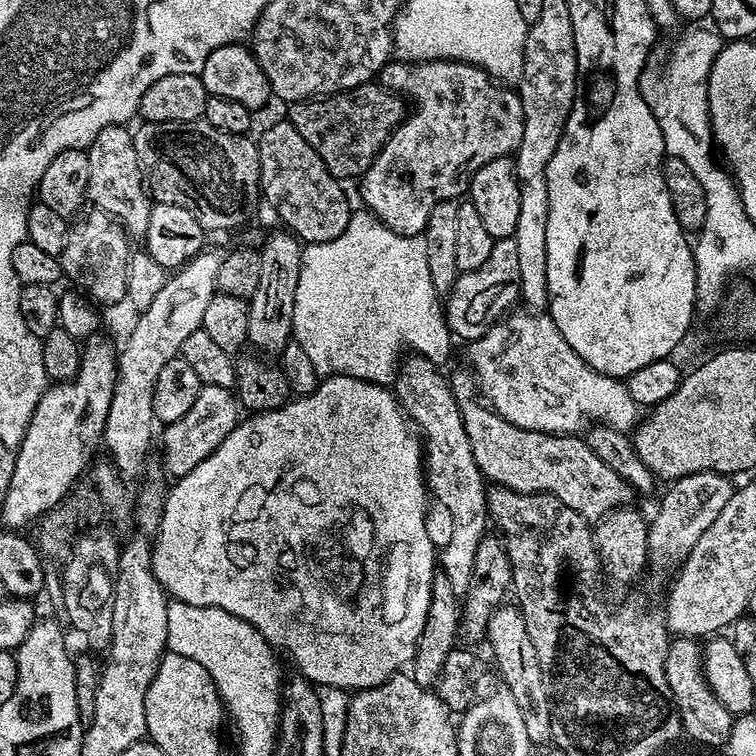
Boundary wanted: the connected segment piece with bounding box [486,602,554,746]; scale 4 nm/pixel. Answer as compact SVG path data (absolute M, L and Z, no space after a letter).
M508 603L497 607L493 612L488 623L486 640L489 645L496 644L496 662L500 666L501 676L508 683L505 684L506 690L514 694L514 698L526 718L526 734L530 734L533 745L548 746L554 740L552 706L542 678L538 650L534 650L534 642L530 642L530 634L526 634L526 622L522 618L519 607L515 603Z

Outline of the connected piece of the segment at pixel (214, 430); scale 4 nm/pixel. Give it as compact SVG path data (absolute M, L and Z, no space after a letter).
M222 386L201 387L198 398L194 398L194 406L190 406L190 411L183 418L178 418L178 422L167 425L164 431L164 468L172 475L172 478L179 478L190 474L198 462L210 458L222 442L236 429L242 412L238 407L237 397L233 389Z

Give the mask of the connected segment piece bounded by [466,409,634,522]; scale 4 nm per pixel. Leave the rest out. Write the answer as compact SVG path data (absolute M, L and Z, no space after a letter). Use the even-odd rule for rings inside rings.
M491 410L468 412L466 427L470 446L474 450L474 462L478 462L478 470L484 475L485 481L493 485L509 488L515 492L550 492L557 496L570 510L574 510L583 520L597 522L614 511L633 503L634 489L627 480L623 480L588 444L587 439L576 434L557 434L555 432L535 432L514 426Z

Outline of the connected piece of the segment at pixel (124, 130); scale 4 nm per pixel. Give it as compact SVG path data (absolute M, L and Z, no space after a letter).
M111 124L101 130L94 142L88 145L90 158L90 182L87 199L97 209L106 212L124 228L129 237L143 238L150 222L153 201L146 191L144 174L140 171L138 154L134 150L132 132L123 124Z

